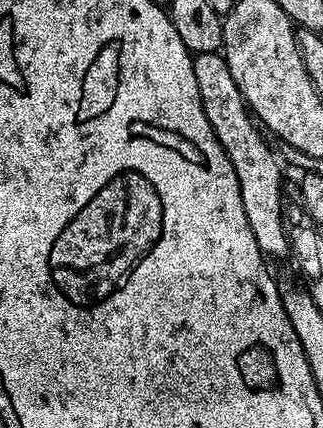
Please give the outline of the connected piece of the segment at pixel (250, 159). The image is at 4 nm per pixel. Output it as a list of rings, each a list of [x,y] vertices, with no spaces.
[[[222,52],[194,54],[193,75],[197,75],[197,91],[201,91],[205,119],[209,119],[213,135],[217,135],[225,155],[229,155],[229,163],[233,163],[233,171],[237,171],[237,183],[241,187],[241,207],[245,207],[245,219],[249,219],[249,227],[253,230],[253,239],[257,239],[257,247],[261,247],[264,258],[286,258],[289,246],[283,226],[284,166],[276,150],[274,153],[267,146],[268,138],[261,132],[256,118],[247,108],[247,101],[237,87],[237,79],[233,79],[233,71],[229,71],[229,63]]]

